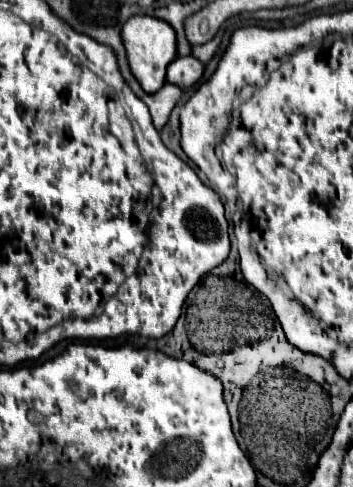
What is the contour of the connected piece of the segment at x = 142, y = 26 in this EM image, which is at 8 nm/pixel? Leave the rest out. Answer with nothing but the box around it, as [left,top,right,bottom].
[121,16,177,94]

